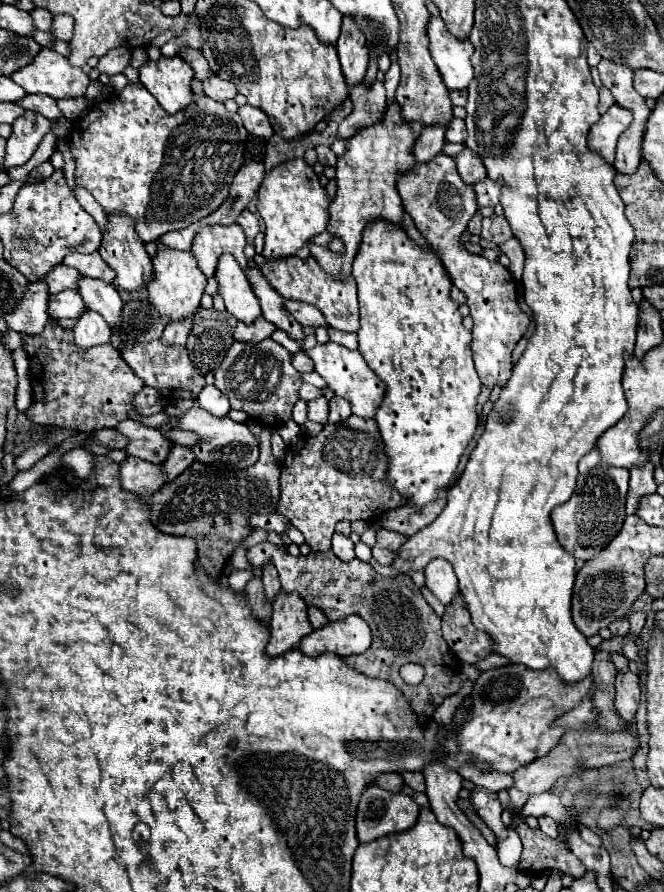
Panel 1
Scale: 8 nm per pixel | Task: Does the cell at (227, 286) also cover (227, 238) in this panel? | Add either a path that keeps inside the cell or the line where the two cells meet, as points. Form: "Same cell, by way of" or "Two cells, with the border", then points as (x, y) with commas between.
Two cells, with the border (214, 277), (219, 257), (223, 253), (230, 253), (232, 256), (234, 256), (234, 258), (238, 261), (238, 264), (244, 269)

